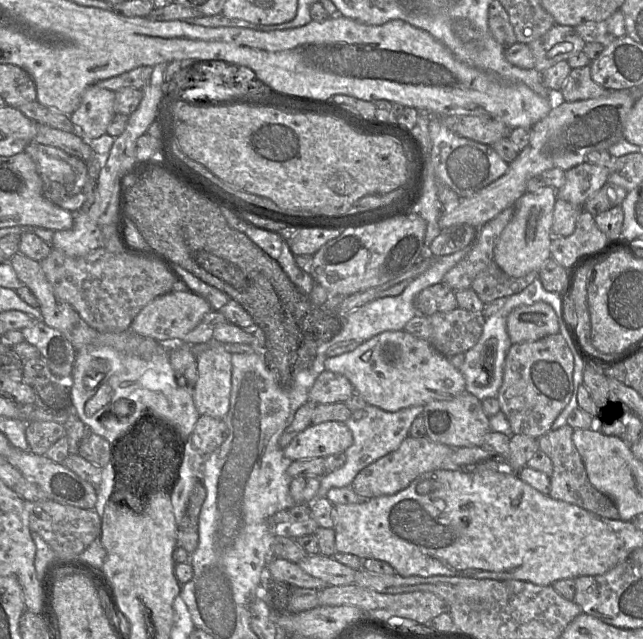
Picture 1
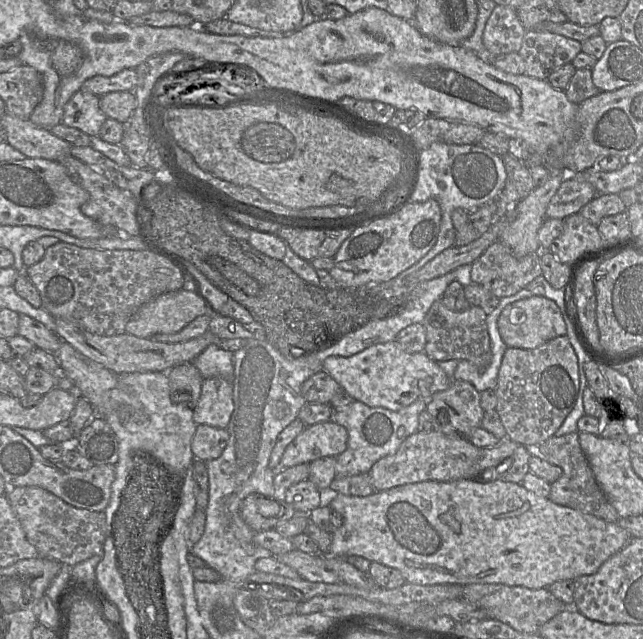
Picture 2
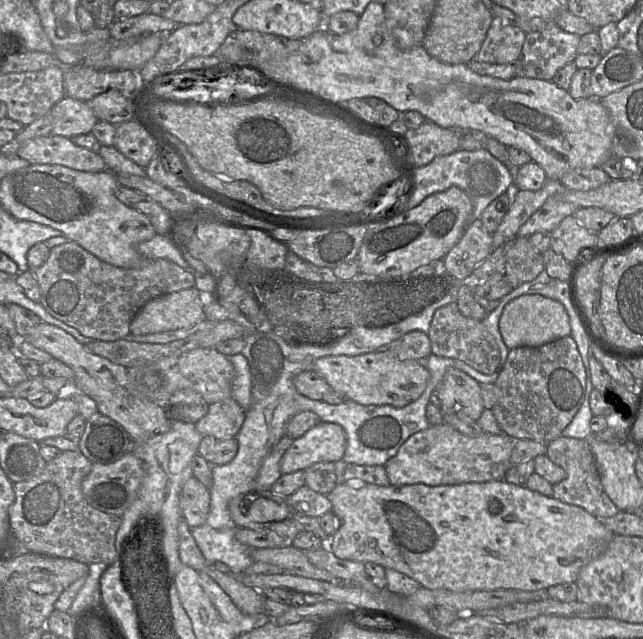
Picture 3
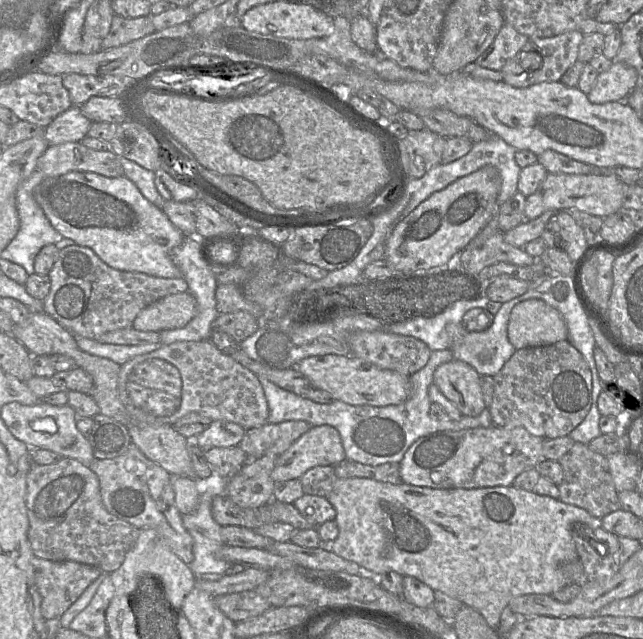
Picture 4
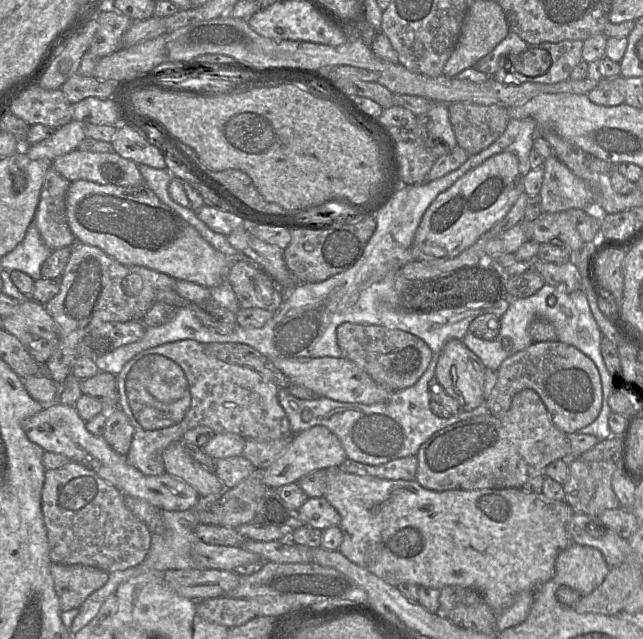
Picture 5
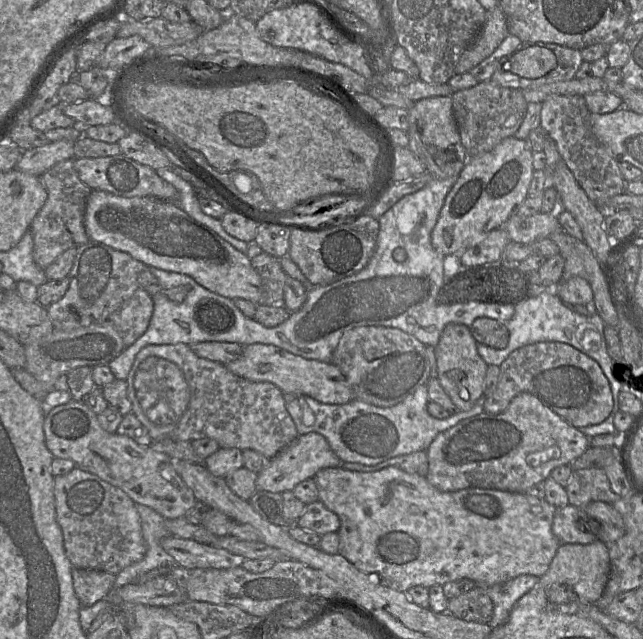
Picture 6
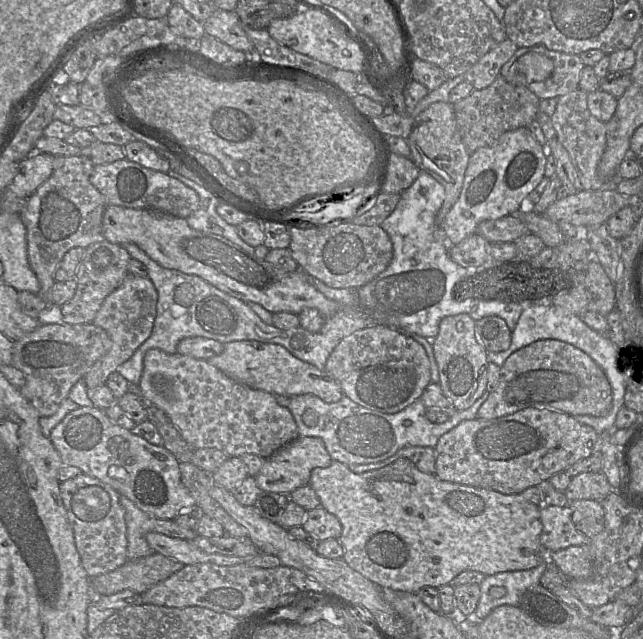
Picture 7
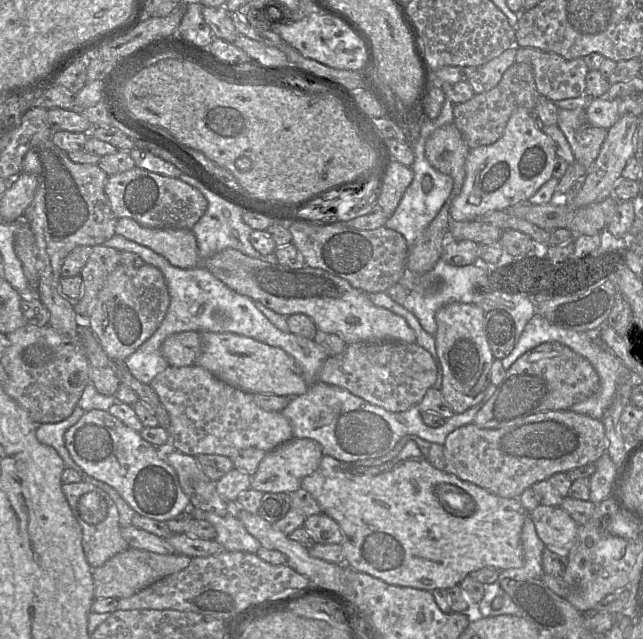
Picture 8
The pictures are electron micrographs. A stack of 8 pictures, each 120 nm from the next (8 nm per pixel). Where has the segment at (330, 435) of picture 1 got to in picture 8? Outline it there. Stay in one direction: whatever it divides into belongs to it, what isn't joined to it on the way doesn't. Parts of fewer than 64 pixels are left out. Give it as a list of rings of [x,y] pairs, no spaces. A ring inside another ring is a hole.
[[[292,438],[268,451],[251,476],[251,488],[263,493],[293,493],[301,488],[303,478],[317,470],[324,456],[321,445],[310,438]]]

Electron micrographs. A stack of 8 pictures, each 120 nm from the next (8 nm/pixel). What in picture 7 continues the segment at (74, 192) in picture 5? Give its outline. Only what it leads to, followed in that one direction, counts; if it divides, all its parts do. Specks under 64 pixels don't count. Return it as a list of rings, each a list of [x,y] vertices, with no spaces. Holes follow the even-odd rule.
[[[107,205],[102,232],[108,242],[133,243],[162,267],[199,276],[221,291],[244,302],[258,303],[271,313],[298,315],[304,309],[315,308],[329,318],[345,306],[324,296],[303,270],[287,272],[277,268],[223,236],[192,229],[184,218],[153,210]]]

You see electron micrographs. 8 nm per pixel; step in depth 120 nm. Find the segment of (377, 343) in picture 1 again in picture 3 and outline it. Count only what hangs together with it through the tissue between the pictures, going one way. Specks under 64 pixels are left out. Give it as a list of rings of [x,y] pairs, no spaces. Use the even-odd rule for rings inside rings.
[[[378,350],[358,356],[321,357],[313,362],[313,366],[313,370],[322,376],[334,391],[343,394],[347,400],[362,405],[391,405],[402,408],[421,396],[430,379],[430,372],[419,361],[401,360],[387,350]]]

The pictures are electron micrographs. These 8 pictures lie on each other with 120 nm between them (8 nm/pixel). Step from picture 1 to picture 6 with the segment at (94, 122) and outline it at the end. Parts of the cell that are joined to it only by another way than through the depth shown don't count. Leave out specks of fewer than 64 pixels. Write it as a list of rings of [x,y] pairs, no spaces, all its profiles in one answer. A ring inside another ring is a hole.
[[[53,141],[22,151],[22,157],[14,169],[41,177],[55,164],[74,158],[74,141]]]

